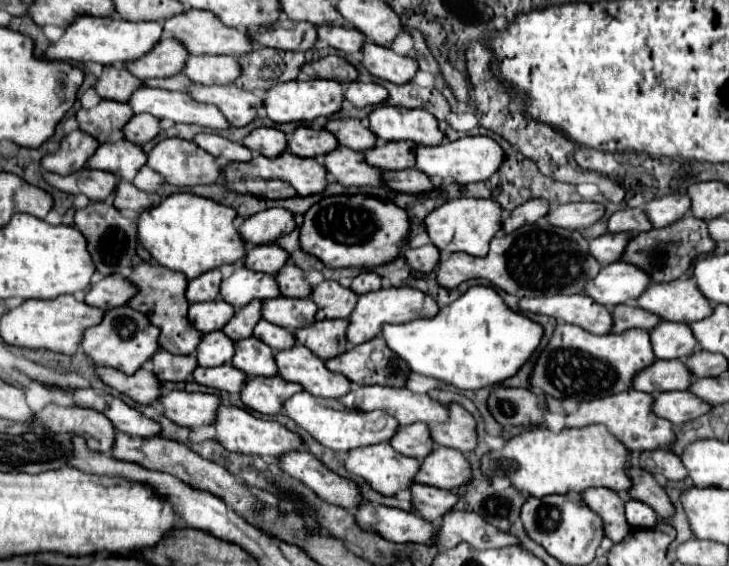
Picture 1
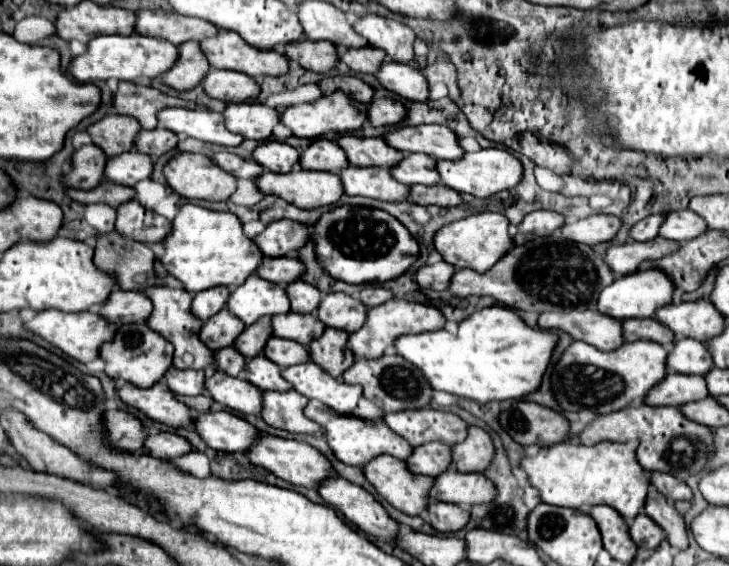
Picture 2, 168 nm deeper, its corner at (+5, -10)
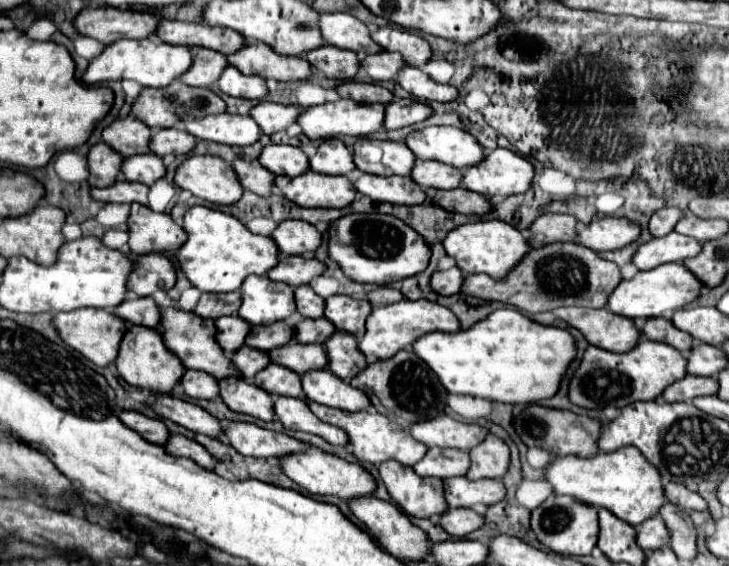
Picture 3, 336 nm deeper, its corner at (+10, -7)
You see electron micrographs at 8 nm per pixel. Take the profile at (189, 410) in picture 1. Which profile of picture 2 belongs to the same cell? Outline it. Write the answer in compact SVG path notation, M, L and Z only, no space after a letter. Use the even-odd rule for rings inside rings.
M226 410L196 414L192 418L192 430L210 448L224 450L224 452L246 450L250 442L254 442L254 436L258 434L252 424Z

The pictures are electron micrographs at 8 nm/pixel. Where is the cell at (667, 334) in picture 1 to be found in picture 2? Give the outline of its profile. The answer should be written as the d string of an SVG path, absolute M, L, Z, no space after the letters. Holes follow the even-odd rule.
M694 338L674 340L668 348L666 366L678 374L706 374L712 368L706 346Z

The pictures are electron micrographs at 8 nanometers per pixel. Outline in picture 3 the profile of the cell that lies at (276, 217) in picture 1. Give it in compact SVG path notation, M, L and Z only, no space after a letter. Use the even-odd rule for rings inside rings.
M293 219L283 221L271 237L283 255L313 255L323 239L315 225Z

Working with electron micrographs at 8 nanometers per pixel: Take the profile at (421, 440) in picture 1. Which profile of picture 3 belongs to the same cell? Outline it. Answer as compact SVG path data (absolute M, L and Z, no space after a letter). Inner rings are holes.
M433 447L433 449L427 451L427 455L417 465L413 465L413 469L421 477L449 479L449 477L467 475L467 471L469 471L469 453L459 451L459 449Z

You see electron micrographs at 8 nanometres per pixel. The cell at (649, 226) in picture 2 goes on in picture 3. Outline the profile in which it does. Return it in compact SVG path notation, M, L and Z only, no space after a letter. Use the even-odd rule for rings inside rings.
M663 207L663 209L653 213L653 217L649 221L649 231L655 237L665 237L675 229L677 221L681 219L681 215L683 215L683 211L677 209L677 207Z

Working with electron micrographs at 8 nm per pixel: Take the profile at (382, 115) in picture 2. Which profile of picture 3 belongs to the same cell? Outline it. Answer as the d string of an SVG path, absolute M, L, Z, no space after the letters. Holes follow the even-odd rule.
M395 99L393 103L389 103L385 107L385 129L393 131L393 129L401 129L401 127L421 123L431 113L433 113L433 109L429 105L425 105L425 103L421 103L421 101Z

